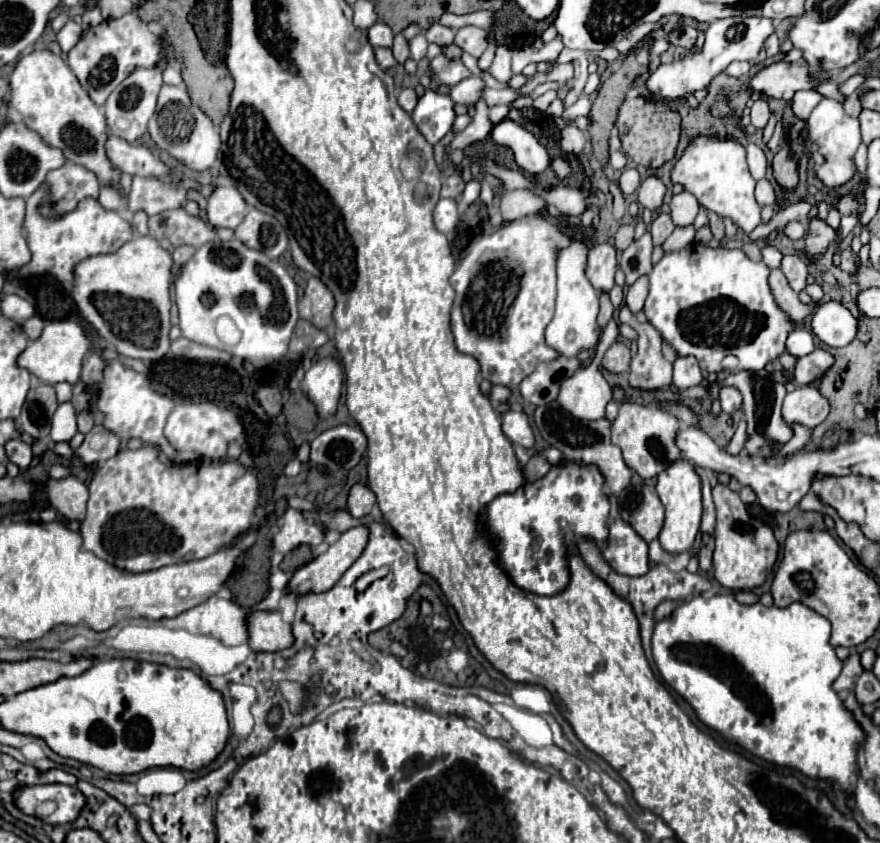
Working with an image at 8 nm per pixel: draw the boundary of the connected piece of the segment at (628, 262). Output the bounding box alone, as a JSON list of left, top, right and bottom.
[620,233,652,285]

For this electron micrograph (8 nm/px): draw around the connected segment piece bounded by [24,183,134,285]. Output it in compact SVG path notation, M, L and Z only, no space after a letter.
M44 183L36 193L26 199L26 221L24 233L30 247L32 259L26 265L30 275L52 275L56 281L70 285L74 281L74 267L94 255L106 255L118 251L126 241L130 241L132 225L120 217L116 211L106 211L96 199L86 197L78 203L78 209L64 215L42 215L38 209L48 199L48 185Z

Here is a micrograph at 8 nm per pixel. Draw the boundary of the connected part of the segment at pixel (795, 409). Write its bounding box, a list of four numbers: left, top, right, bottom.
[782,385,830,429]

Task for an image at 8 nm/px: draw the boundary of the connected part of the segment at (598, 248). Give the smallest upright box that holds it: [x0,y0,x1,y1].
[588,243,618,327]

